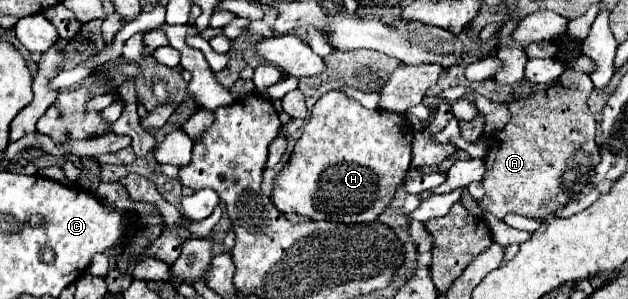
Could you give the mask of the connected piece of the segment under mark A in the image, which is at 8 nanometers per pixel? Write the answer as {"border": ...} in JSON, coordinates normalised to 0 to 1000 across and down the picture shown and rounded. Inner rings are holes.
{"border":[[[903,231],[881,284],[855,304],[842,331],[814,344],[814,398],[804,431],[779,458],[779,505],[772,518],[772,585],[766,599],[772,625],[772,659],[760,686],[801,739],[804,719],[823,712],[852,739],[871,739],[887,726],[887,712],[912,672],[944,599],[947,559],[954,545],[954,492],[947,478],[947,391],[935,358],[944,278],[938,251],[916,244]]]}

